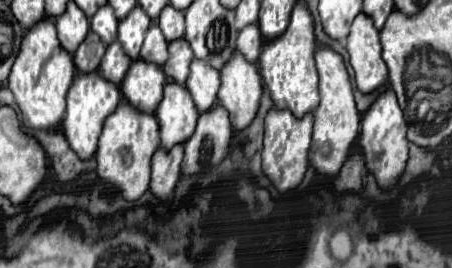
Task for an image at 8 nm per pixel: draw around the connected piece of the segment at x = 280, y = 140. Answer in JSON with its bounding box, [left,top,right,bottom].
[263,108,313,192]

